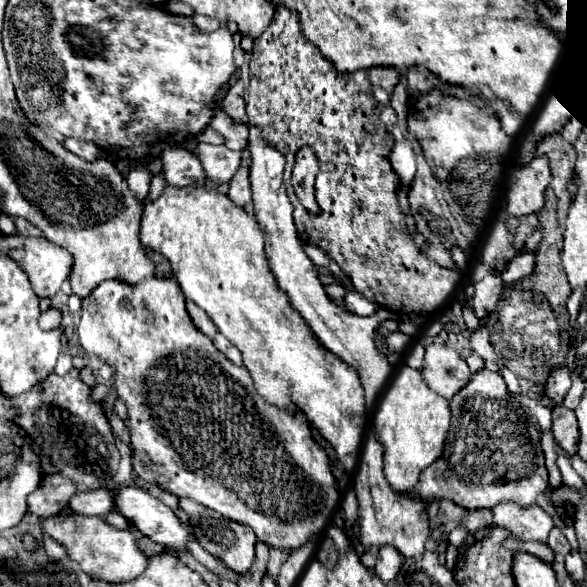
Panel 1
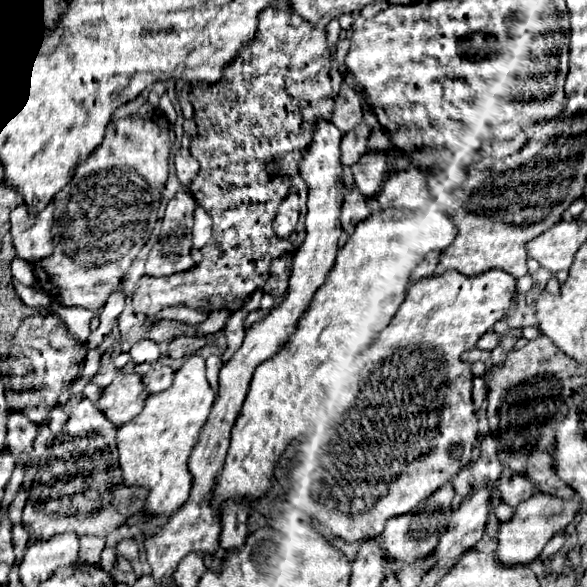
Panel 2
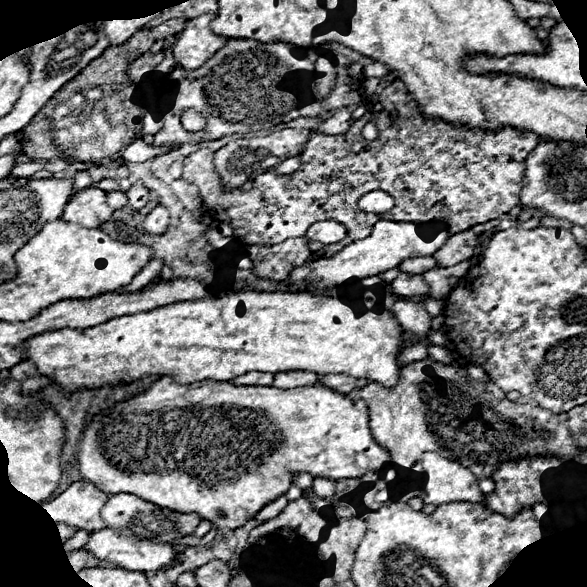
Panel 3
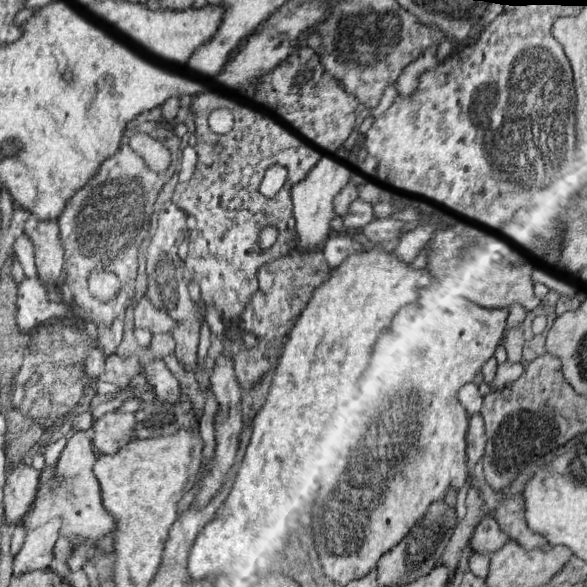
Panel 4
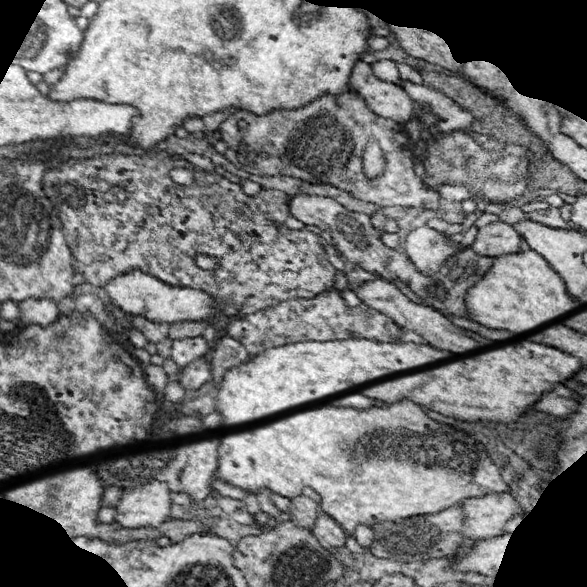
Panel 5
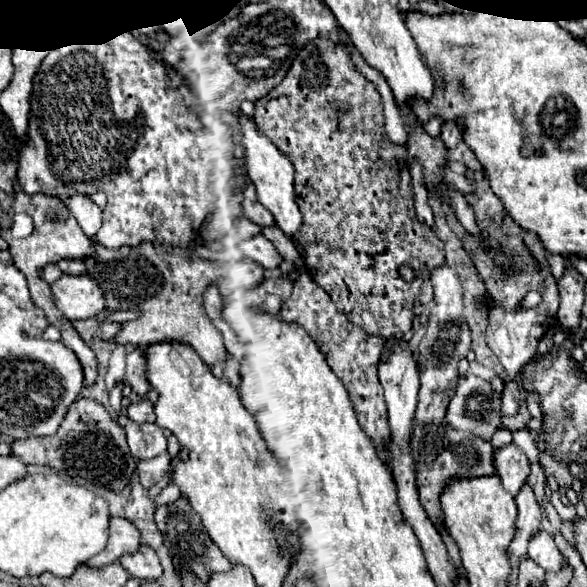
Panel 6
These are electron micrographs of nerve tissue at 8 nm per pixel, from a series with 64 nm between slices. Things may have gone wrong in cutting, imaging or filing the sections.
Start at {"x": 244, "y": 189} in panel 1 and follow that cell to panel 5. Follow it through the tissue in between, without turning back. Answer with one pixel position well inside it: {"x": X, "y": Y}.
{"x": 229, "y": 353}

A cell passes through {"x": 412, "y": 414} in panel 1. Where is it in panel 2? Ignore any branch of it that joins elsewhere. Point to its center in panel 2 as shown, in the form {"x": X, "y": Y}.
{"x": 155, "y": 443}

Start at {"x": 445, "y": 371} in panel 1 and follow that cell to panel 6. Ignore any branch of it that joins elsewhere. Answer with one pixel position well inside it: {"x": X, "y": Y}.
{"x": 512, "y": 467}

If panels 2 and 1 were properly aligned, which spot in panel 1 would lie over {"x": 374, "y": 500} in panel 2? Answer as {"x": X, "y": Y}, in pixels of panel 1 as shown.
{"x": 256, "y": 507}

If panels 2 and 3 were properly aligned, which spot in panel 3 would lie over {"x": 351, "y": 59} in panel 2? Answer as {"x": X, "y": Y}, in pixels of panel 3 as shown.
{"x": 507, "y": 232}

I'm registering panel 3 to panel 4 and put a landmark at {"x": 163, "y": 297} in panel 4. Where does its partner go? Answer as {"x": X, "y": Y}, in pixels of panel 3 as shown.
{"x": 220, "y": 171}

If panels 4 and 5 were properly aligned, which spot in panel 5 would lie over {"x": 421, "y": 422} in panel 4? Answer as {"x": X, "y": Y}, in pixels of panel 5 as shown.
{"x": 343, "y": 473}

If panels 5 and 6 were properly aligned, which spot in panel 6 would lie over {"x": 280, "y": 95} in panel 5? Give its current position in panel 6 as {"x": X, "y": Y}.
{"x": 522, "y": 200}

